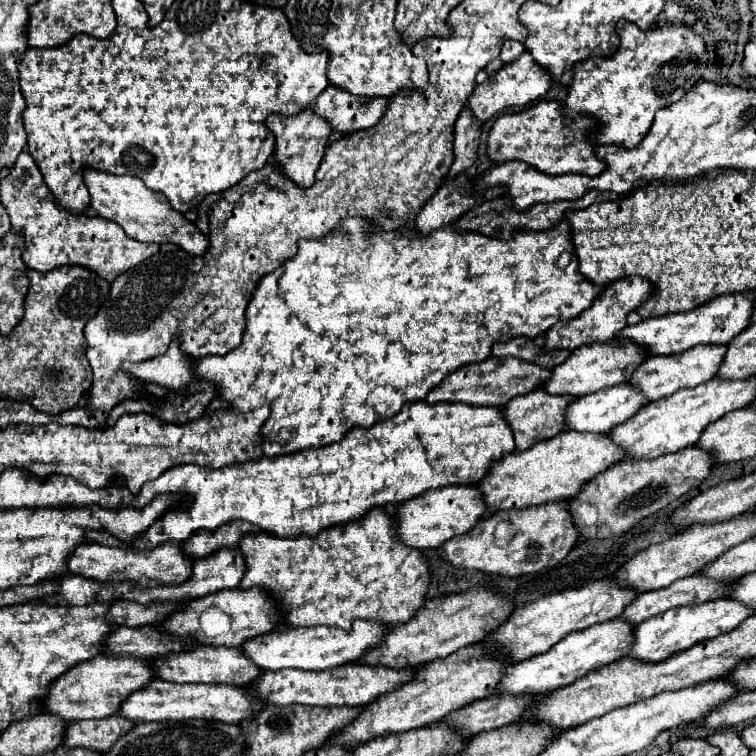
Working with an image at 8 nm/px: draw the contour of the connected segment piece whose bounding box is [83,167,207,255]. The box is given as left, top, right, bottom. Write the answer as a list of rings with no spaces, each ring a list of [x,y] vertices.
[[[85,167],[83,179],[91,195],[91,207],[97,211],[97,215],[121,225],[129,237],[147,243],[175,243],[191,255],[205,253],[207,237],[197,229],[197,225],[187,221],[179,211],[175,211],[161,193],[149,191],[145,183],[141,183],[141,179],[131,175],[117,177],[111,173],[93,171],[91,167]]]

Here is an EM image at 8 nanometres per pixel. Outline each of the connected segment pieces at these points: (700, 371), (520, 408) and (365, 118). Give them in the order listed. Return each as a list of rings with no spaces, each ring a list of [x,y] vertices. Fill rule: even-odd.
[[[701,345],[701,347],[693,347],[681,355],[669,355],[669,357],[649,357],[645,359],[635,373],[631,375],[631,379],[627,381],[633,389],[637,389],[639,393],[643,393],[643,397],[647,401],[659,401],[663,397],[673,395],[675,391],[683,389],[683,387],[697,387],[709,379],[713,379],[713,371],[717,371],[717,367],[721,365],[721,357],[725,355],[725,347],[723,345]]]
[[[541,389],[529,391],[525,395],[517,395],[513,397],[505,407],[501,407],[501,413],[507,421],[507,425],[513,431],[515,437],[515,451],[525,451],[531,445],[551,439],[557,433],[563,431],[563,415],[565,415],[565,407],[571,403],[573,399],[569,397],[559,397],[559,395],[549,395]]]
[[[327,85],[313,105],[317,115],[325,117],[335,131],[353,133],[373,127],[385,113],[389,99],[361,99],[359,95],[349,95],[341,87]]]

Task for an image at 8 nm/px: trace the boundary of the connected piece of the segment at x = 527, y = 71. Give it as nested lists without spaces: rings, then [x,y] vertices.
[[[523,51],[517,61],[505,63],[497,73],[489,75],[489,79],[485,83],[475,87],[473,95],[469,97],[469,107],[475,113],[475,117],[479,117],[481,121],[487,121],[493,115],[501,113],[503,109],[507,109],[507,107],[529,105],[529,103],[537,101],[539,97],[543,97],[551,89],[551,85],[553,85],[551,81],[553,79],[551,79],[549,71],[543,69],[541,65],[537,65],[529,51]]]

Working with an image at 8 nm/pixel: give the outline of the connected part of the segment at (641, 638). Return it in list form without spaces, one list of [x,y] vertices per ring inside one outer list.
[[[715,599],[715,601],[707,601],[701,605],[689,605],[689,607],[675,607],[669,609],[657,617],[645,619],[643,623],[639,623],[633,629],[633,645],[627,653],[627,657],[631,659],[639,659],[645,663],[661,663],[665,659],[669,659],[671,655],[685,651],[689,647],[693,647],[699,641],[717,637],[725,631],[731,631],[733,627],[737,627],[737,623],[745,621],[749,615],[753,615],[753,611],[733,599]]]

